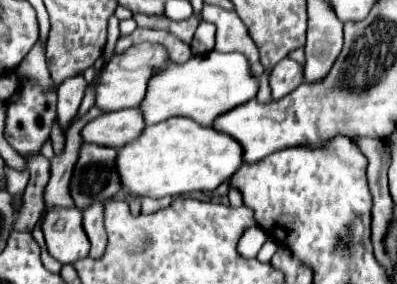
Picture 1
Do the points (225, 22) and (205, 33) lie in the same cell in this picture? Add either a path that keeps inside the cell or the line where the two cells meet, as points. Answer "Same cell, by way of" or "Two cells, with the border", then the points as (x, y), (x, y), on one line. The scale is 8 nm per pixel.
Two cells, with the border (202, 21), (216, 25), (216, 48)

